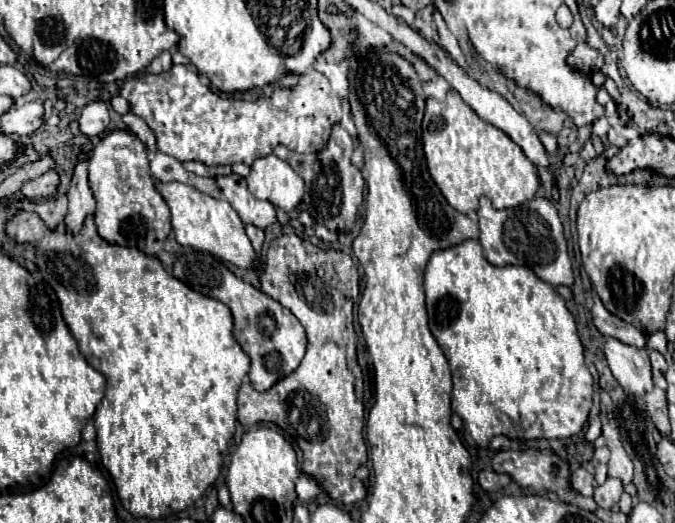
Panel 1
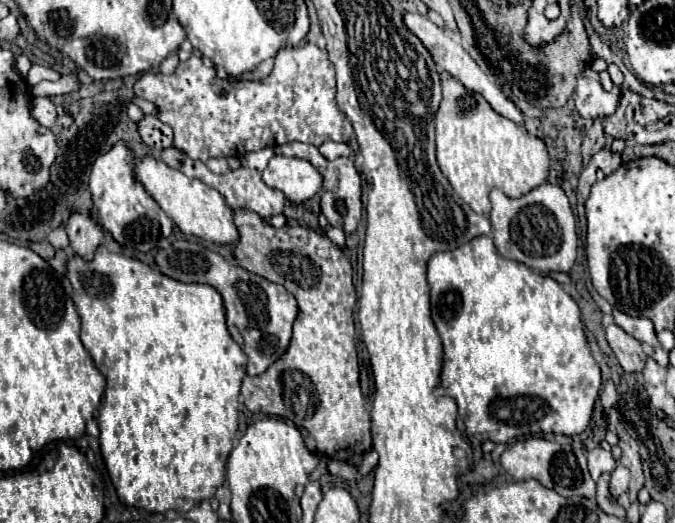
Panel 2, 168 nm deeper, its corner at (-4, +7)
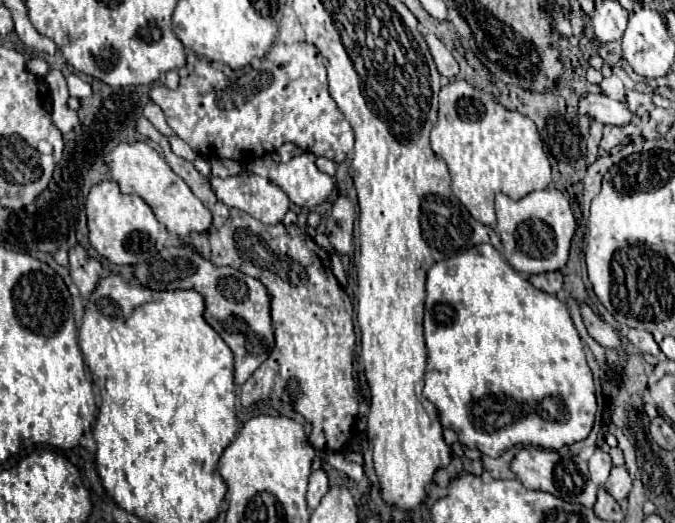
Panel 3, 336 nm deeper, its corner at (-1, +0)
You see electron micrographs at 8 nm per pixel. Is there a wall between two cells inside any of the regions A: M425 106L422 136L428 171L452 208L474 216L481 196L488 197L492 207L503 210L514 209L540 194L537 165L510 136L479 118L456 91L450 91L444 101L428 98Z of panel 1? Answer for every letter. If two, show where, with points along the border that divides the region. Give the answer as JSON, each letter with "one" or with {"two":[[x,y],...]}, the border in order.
{"A":"one"}

